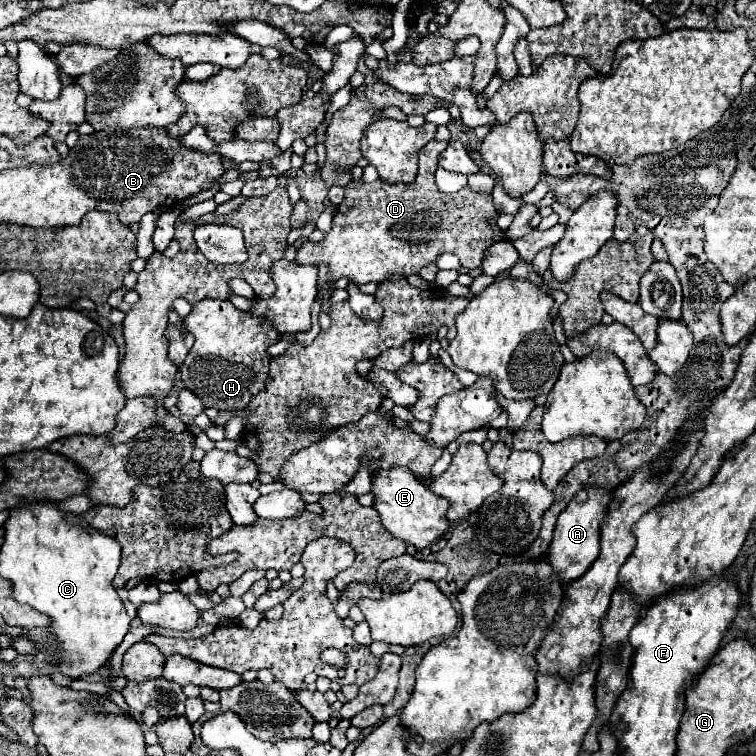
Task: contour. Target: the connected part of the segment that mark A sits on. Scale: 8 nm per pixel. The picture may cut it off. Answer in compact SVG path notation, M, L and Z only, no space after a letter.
M587 486L569 502L565 512L559 514L551 546L547 550L547 562L553 568L553 572L559 576L563 586L579 578L595 562L599 554L599 526L607 514L609 500L611 500L609 492L601 492L599 488Z

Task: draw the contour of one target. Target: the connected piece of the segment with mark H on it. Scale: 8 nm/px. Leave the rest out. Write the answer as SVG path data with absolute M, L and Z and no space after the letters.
M201 300L183 320L183 328L195 336L195 344L181 364L181 380L205 406L239 410L265 388L269 376L267 348L279 342L279 332L267 318L253 318L237 310L229 300Z

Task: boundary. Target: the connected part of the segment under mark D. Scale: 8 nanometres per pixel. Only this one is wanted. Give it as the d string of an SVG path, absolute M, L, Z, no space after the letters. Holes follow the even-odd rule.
M431 140L419 152L417 180L413 184L385 184L377 180L365 184L353 180L345 186L345 200L339 204L333 218L333 228L321 242L305 242L297 248L297 264L327 264L331 282L347 276L349 280L383 282L391 274L411 276L437 260L439 254L451 252L459 256L461 266L481 268L483 256L491 244L503 240L505 234L497 226L497 210L491 194L471 192L469 186L457 194L441 194L435 184L438 158L445 150L445 142ZM393 234L409 234L409 240Z

